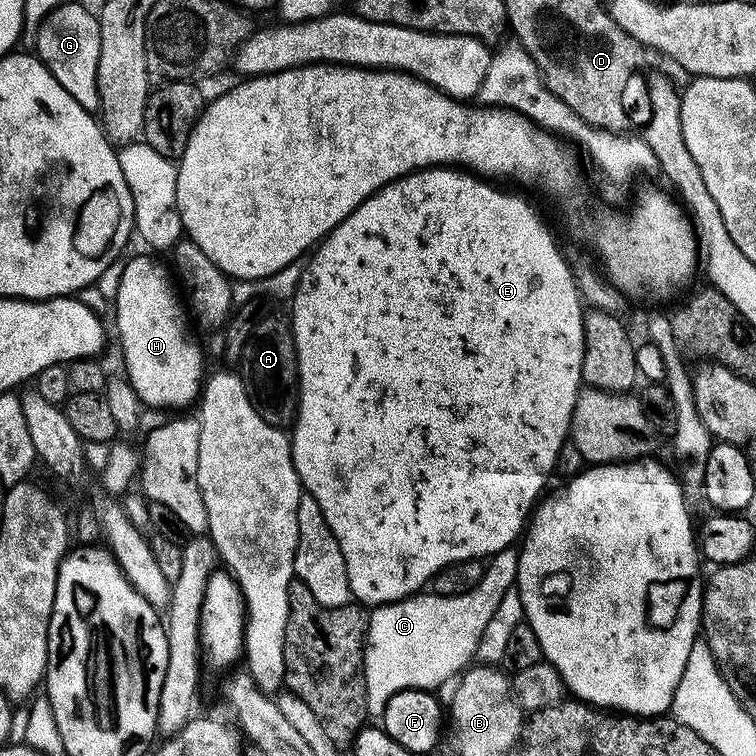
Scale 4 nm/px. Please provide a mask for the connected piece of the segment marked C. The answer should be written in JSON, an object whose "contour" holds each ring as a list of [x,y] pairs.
{"contour":[[[504,548],[496,552],[485,565],[482,581],[460,595],[434,595],[419,592],[394,603],[377,605],[369,613],[367,642],[364,650],[364,677],[367,688],[367,710],[371,717],[379,717],[391,696],[406,689],[435,691],[436,687],[459,675],[472,661],[490,622],[493,620],[506,592],[515,585],[517,549]]]}

